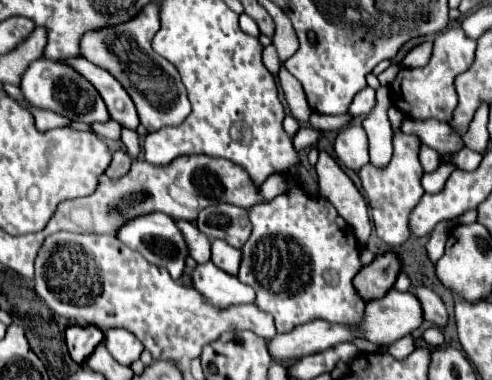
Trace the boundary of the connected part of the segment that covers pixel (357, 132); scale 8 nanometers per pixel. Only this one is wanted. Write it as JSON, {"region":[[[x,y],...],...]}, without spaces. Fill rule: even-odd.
{"region":[[[349,123],[345,129],[337,133],[335,145],[333,145],[337,157],[343,161],[349,169],[361,169],[369,163],[367,155],[367,135],[361,125]]]}

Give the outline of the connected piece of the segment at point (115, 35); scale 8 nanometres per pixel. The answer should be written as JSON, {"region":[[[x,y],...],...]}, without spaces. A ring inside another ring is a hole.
{"region":[[[149,3],[141,9],[141,13],[117,27],[109,27],[103,31],[87,33],[81,39],[81,53],[85,59],[93,61],[99,67],[105,67],[109,73],[119,79],[119,83],[127,89],[131,99],[135,101],[141,125],[151,133],[161,127],[175,127],[185,121],[191,113],[191,103],[187,99],[187,91],[181,83],[181,77],[165,57],[157,55],[151,49],[151,39],[159,29],[159,7]],[[169,91],[169,101],[167,101]]]}

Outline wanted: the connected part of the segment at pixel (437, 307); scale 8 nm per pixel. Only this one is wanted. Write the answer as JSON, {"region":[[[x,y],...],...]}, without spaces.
{"region":[[[415,287],[415,289],[411,289],[411,293],[419,299],[419,303],[423,307],[423,319],[425,321],[431,321],[439,327],[443,327],[447,323],[445,305],[429,287]]]}

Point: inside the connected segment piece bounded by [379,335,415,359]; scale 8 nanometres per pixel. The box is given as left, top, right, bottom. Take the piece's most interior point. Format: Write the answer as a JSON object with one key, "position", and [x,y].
{"position":[400,349]}

